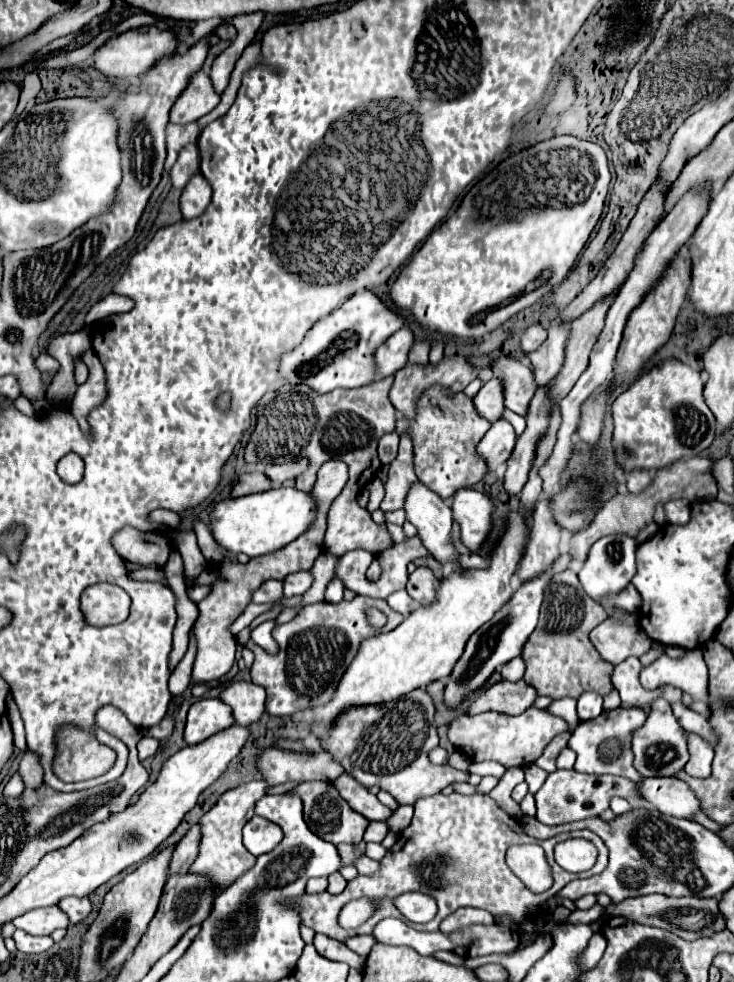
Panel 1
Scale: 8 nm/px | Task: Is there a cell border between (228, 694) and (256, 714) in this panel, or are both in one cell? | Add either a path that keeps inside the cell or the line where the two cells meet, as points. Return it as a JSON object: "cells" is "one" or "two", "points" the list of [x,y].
{"cells":"one","points":[[246,710]]}

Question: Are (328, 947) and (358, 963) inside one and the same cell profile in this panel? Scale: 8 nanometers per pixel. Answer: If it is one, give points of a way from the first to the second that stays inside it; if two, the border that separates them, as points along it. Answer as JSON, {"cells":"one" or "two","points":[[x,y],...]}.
{"cells":"one","points":[[343,956]]}

